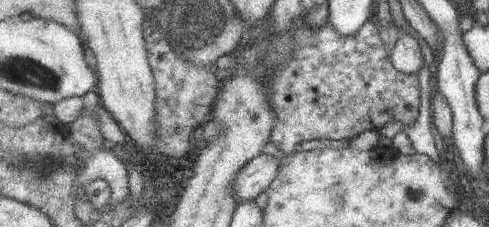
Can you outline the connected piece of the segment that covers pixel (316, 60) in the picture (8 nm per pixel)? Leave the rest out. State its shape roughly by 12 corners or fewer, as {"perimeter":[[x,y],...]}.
{"perimeter":[[370,20],[291,30],[269,84],[270,140],[350,141],[413,126],[419,76]]}

